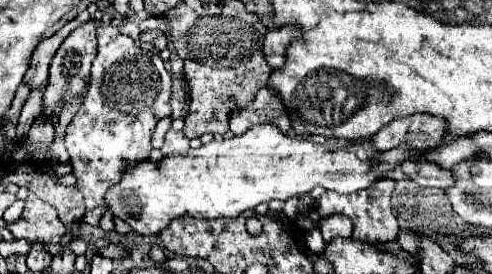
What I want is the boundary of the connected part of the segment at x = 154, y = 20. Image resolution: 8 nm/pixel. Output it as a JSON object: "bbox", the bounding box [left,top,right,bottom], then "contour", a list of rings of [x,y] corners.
{"bbox":[139,16,167,34],"contour":[[[151,16],[147,20],[141,20],[139,22],[139,28],[141,32],[149,32],[149,30],[161,30],[167,34],[167,22],[163,18],[157,18],[157,16]]]}

